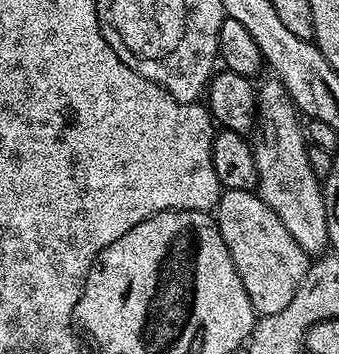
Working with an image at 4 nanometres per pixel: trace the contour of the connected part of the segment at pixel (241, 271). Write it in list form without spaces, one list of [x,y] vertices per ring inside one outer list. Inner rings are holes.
[[[224,191],[219,197],[219,203],[213,215],[221,230],[221,238],[229,250],[229,258],[233,258],[233,266],[237,266],[237,278],[241,278],[241,286],[245,286],[245,294],[249,294],[249,302],[254,306],[256,313],[259,316],[281,314],[281,310],[285,310],[285,306],[293,302],[293,294],[297,294],[297,286],[301,286],[305,278],[309,253],[301,250],[301,246],[297,246],[293,234],[285,230],[281,218],[273,214],[273,210],[261,199],[258,191]]]

